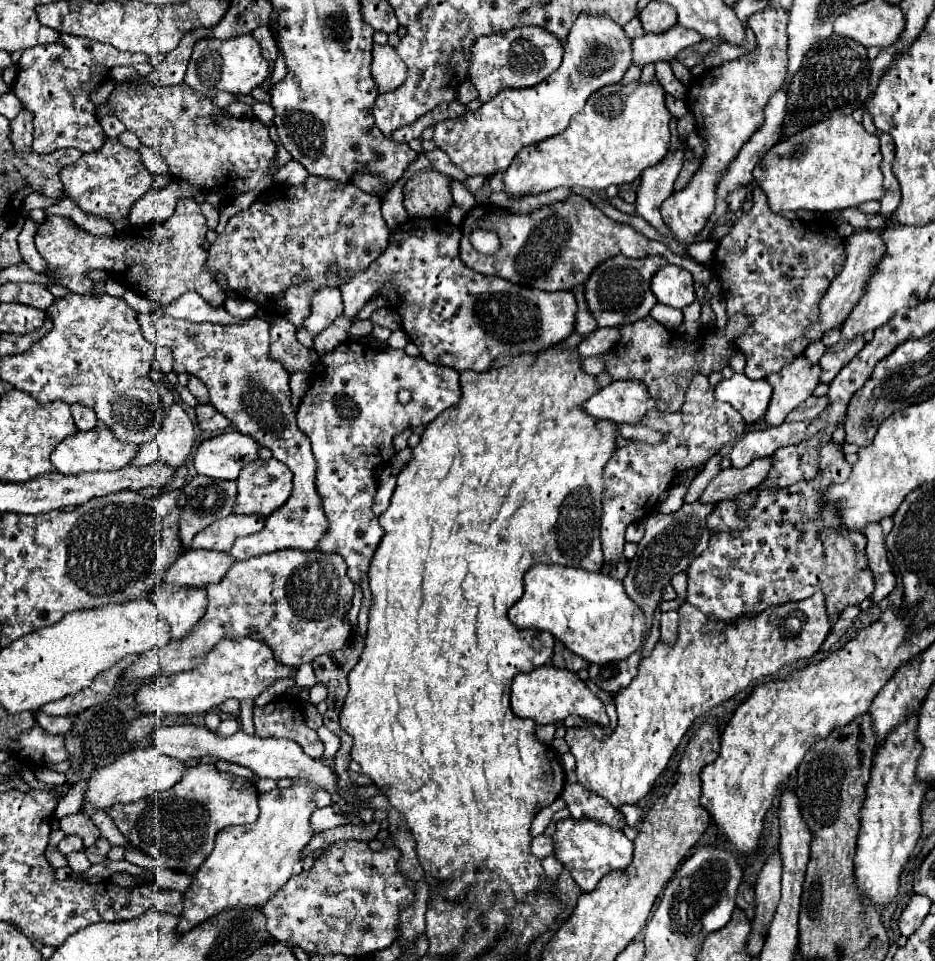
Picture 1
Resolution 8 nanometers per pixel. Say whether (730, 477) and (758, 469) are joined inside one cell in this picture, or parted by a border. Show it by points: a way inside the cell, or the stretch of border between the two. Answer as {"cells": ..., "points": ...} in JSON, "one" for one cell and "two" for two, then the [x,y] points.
{"cells":"one","points":[[743,472]]}

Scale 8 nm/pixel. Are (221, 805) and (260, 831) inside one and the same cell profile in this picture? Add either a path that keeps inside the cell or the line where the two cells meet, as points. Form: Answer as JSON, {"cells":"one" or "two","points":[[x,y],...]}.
{"cells":"two","points":[[193,875],[199,871],[203,862],[211,855],[216,835],[223,828],[249,825],[257,821],[259,815],[258,797],[260,793]]}

